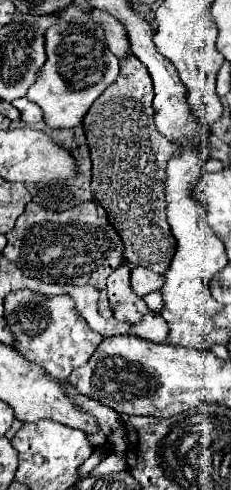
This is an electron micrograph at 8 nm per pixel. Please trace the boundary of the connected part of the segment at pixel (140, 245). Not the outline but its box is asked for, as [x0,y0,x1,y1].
[84,57,182,275]

